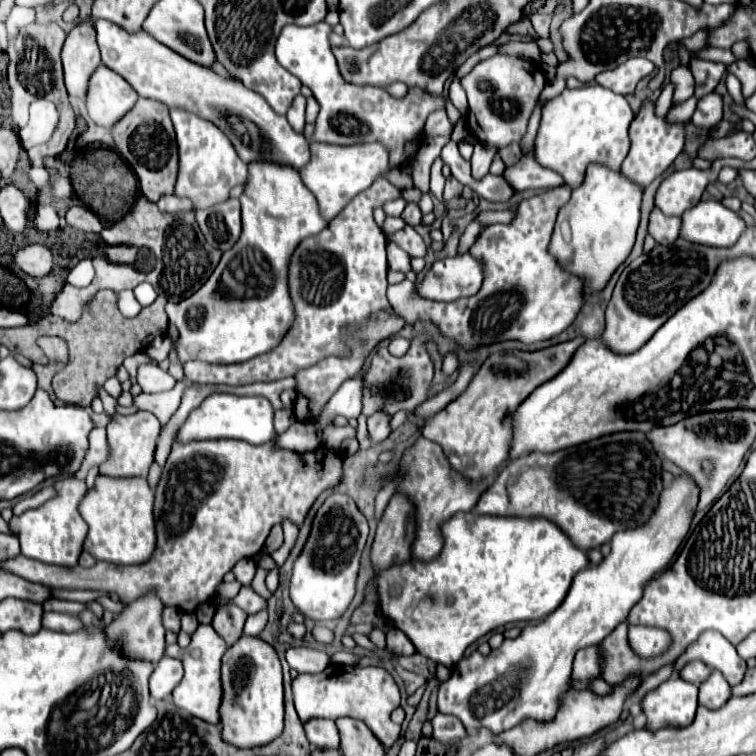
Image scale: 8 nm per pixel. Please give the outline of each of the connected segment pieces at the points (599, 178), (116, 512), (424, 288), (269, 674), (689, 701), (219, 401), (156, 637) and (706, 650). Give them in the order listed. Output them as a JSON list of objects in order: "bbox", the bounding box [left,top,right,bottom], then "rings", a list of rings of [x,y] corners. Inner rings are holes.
[{"bbox":[551,164,643,294],"rings":[[[591,164],[587,168],[587,176],[579,188],[573,190],[571,200],[557,216],[555,232],[551,238],[551,254],[557,254],[559,262],[567,266],[573,274],[579,274],[581,278],[587,278],[587,286],[591,286],[591,294],[605,288],[617,266],[621,266],[627,256],[631,254],[631,248],[635,244],[635,234],[641,218],[641,202],[643,202],[643,186],[637,182],[631,182],[621,170],[613,170],[605,164]]]},{"bbox":[79,476,155,564],"rings":[[[97,476],[95,488],[83,498],[79,512],[89,526],[85,550],[97,560],[113,564],[143,564],[155,552],[155,520],[153,520],[155,492],[145,478],[103,478]]]},{"bbox":[417,252,485,302],"rings":[[[465,252],[455,258],[445,258],[433,264],[425,280],[417,284],[417,290],[423,298],[453,302],[459,298],[475,296],[481,290],[485,278],[483,262],[471,252]]]},{"bbox":[221,636,285,750],"rings":[[[243,636],[223,656],[221,668],[223,700],[221,700],[221,736],[239,750],[251,750],[273,742],[285,726],[281,664],[275,650],[261,638]]]},{"bbox":[641,676,697,730],"rings":[[[673,676],[649,692],[641,704],[651,730],[655,730],[655,726],[683,728],[695,718],[697,686]]]},{"bbox":[179,394,275,444],"rings":[[[211,394],[203,400],[203,404],[189,414],[185,424],[181,426],[179,440],[213,440],[213,438],[235,438],[245,440],[249,444],[267,444],[275,438],[273,428],[273,406],[263,396],[235,396],[235,394]]]},{"bbox":[105,598,165,664],"rings":[[[139,598],[139,602],[133,602],[127,606],[117,620],[105,628],[105,636],[111,646],[119,650],[119,654],[127,660],[145,660],[151,664],[157,664],[163,658],[165,650],[165,628],[161,624],[161,610],[163,604],[159,598]]]},{"bbox":[695,632,747,686],"rings":[[[707,632],[703,638],[699,638],[699,642],[695,642],[695,660],[719,670],[731,686],[737,686],[747,672],[745,660],[739,658],[735,646],[731,646],[731,642],[727,642],[727,638],[723,638],[719,632]]]}]

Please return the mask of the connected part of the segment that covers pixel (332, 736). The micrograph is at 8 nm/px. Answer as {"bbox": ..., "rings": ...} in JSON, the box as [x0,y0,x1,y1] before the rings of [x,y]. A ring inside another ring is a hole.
{"bbox":[305,720,341,750],"rings":[[[315,720],[315,722],[305,722],[305,734],[311,742],[311,746],[321,748],[321,750],[339,750],[341,738],[335,722],[327,720]]]}

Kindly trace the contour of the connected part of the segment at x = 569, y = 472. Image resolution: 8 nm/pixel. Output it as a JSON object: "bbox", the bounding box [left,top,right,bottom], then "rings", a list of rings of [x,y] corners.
{"bbox":[475,432,663,550],"rings":[[[617,432],[579,444],[575,448],[559,450],[555,454],[529,454],[509,462],[499,472],[497,480],[481,494],[475,512],[493,516],[545,516],[567,530],[567,536],[581,550],[595,550],[609,542],[615,532],[637,528],[649,522],[663,492],[661,464],[663,460],[653,450],[653,444],[645,432]]]}

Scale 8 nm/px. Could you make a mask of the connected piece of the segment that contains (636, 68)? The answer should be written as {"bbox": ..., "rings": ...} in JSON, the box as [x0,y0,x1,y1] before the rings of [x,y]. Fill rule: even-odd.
{"bbox":[595,58,655,94],"rings":[[[629,58],[625,64],[619,64],[613,70],[605,70],[605,72],[597,74],[595,82],[605,88],[611,88],[613,92],[619,92],[619,94],[633,94],[637,82],[641,78],[653,74],[653,70],[655,70],[653,62],[649,62],[645,58]]]}

